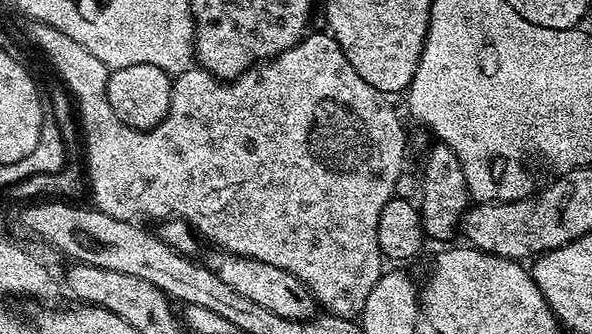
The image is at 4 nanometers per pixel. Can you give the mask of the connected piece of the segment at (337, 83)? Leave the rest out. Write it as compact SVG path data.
M42 21L31 24L30 37L42 48L44 56L50 60L50 65L62 76L61 84L68 90L73 104L76 106L76 117L80 122L80 133L84 138L84 155L86 151L86 165L90 168L90 189L94 192L93 204L104 215L112 215L116 219L137 222L138 217L151 217L154 223L161 223L167 219L187 221L190 228L202 233L211 241L211 246L219 250L236 253L240 257L251 257L264 263L273 261L330 261L330 281L338 281L342 273L338 269L362 269L366 273L366 281L378 281L384 272L384 258L378 246L378 224L380 211L384 211L384 203L388 203L395 196L398 176L402 173L402 156L406 153L406 129L398 118L396 110L390 106L391 98L381 93L372 83L364 83L360 75L356 75L356 67L348 63L340 43L329 32L307 32L301 41L284 51L280 55L271 57L269 61L244 71L239 77L223 79L214 77L206 69L191 67L173 78L170 86L170 110L159 125L151 129L133 129L116 119L116 111L112 111L112 103L108 103L106 94L106 79L108 66L92 51L80 47L76 39L68 39L56 27L46 25Z

